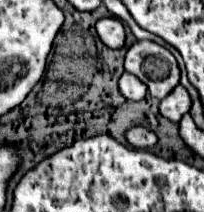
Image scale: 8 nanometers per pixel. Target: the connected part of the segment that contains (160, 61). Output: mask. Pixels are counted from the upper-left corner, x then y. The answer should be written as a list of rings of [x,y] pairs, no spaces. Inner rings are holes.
[[[136,41],[126,51],[124,71],[140,77],[148,87],[148,93],[156,99],[162,99],[180,83],[180,71],[174,55],[154,43],[154,41]]]

